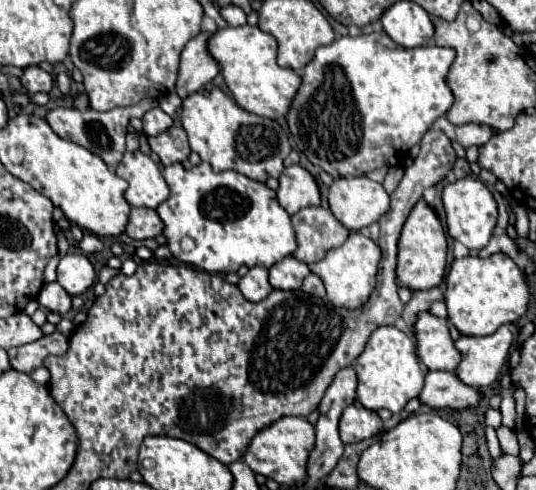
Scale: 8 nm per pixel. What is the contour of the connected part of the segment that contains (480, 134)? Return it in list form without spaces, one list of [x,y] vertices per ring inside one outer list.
[[[463,124],[463,126],[457,126],[457,128],[455,128],[455,134],[457,134],[457,142],[459,142],[463,148],[483,146],[483,144],[493,136],[491,128],[479,126],[479,124]]]

